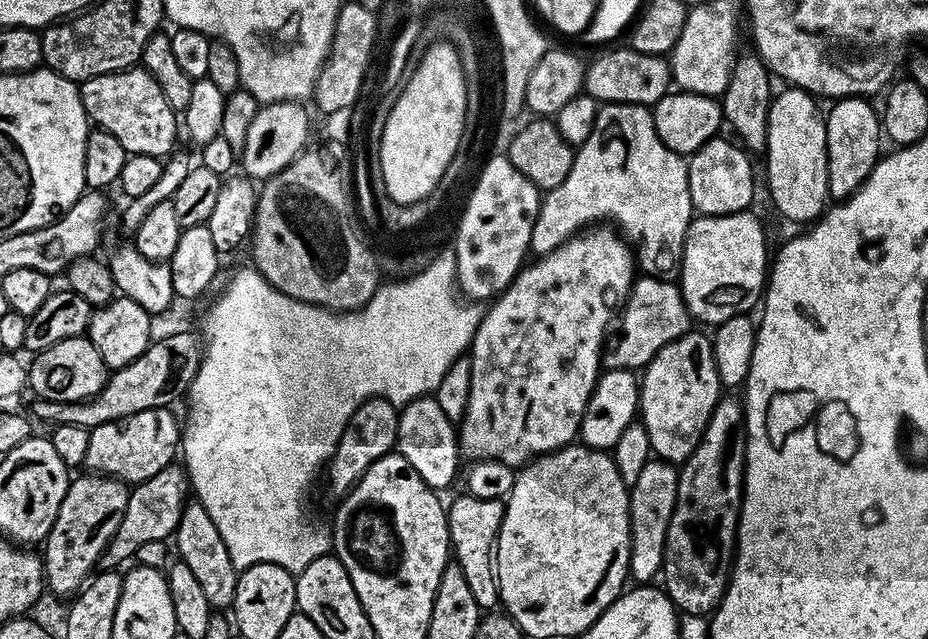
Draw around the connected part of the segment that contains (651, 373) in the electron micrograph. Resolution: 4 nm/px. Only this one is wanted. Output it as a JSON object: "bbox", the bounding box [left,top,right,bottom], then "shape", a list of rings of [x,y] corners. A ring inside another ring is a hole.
{"bbox":[638,330,722,466],"shape":[[[690,330],[682,338],[662,346],[643,369],[638,384],[638,416],[650,438],[652,451],[673,466],[683,465],[694,454],[714,406],[722,399],[711,339],[696,331]]]}

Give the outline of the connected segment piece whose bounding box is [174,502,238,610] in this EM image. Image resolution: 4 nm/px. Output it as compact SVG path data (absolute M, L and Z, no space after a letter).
M199 502L185 503L182 510L182 518L178 522L174 533L174 552L178 555L179 563L188 567L194 578L202 586L202 591L206 594L206 602L214 610L231 609L236 593L236 577L238 569L230 558L230 550L226 550L226 542L222 542L222 534L218 534L218 526L214 526L210 514Z

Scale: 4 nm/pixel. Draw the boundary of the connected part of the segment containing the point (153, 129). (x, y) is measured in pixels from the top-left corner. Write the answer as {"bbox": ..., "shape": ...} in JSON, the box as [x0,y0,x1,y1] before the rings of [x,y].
{"bbox":[79,66,178,158],"shape":[[[133,66],[125,68],[122,72],[111,72],[110,74],[95,76],[83,81],[79,85],[79,89],[80,101],[89,121],[99,131],[114,134],[114,138],[118,138],[118,142],[122,142],[122,146],[129,154],[133,156],[146,154],[147,156],[164,158],[175,149],[172,147],[176,144],[178,114],[170,106],[170,102],[166,102],[166,98],[162,94],[162,86],[158,86],[158,82],[154,82],[152,75],[143,66]]]}

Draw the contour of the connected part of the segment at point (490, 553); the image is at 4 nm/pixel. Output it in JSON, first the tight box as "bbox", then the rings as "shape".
{"bbox":[446,494,504,610],"shape":[[[461,494],[446,508],[451,555],[474,593],[474,602],[478,602],[482,610],[492,610],[500,604],[500,587],[496,581],[496,543],[504,517],[504,505],[504,500]]]}

